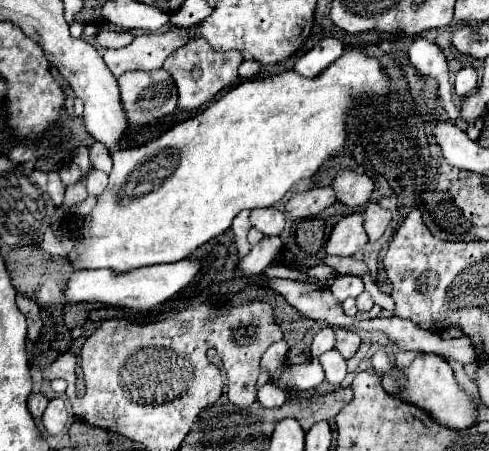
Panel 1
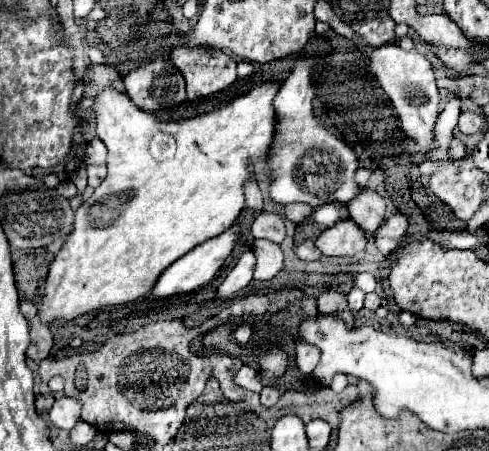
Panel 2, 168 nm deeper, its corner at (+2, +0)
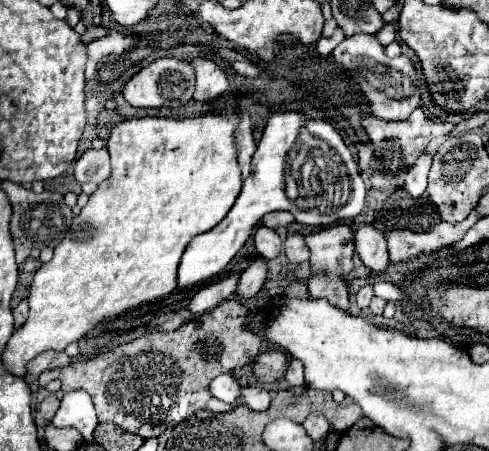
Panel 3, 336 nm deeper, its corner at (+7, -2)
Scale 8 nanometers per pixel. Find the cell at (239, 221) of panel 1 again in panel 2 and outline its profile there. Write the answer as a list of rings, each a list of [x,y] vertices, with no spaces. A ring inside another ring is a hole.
[[[249,182],[245,186],[245,210],[247,212],[261,212],[263,210],[263,194],[257,182]]]

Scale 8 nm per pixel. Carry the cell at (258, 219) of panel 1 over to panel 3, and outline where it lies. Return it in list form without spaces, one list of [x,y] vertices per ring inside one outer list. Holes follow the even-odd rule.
[[[260,226],[256,230],[256,234],[254,234],[254,246],[256,246],[258,254],[262,258],[266,258],[266,260],[274,260],[282,252],[282,240],[280,240],[280,236],[274,230],[264,228],[264,226]]]

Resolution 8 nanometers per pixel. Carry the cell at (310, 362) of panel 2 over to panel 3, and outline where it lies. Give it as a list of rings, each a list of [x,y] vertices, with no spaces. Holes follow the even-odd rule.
[[[290,360],[284,378],[290,386],[304,386],[304,366],[302,366],[302,362],[300,360]]]

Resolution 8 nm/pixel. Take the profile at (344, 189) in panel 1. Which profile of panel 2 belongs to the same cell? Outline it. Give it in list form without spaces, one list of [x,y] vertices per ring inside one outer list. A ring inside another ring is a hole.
[[[361,188],[361,192],[347,204],[351,220],[361,226],[367,238],[375,236],[375,230],[385,220],[385,200],[371,188]]]

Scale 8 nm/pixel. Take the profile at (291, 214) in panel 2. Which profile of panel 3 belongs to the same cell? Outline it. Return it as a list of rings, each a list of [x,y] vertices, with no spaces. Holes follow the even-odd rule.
[[[270,212],[262,218],[262,224],[266,228],[272,228],[272,230],[276,230],[278,226],[288,226],[292,222],[294,222],[294,218],[292,218],[290,212]]]

